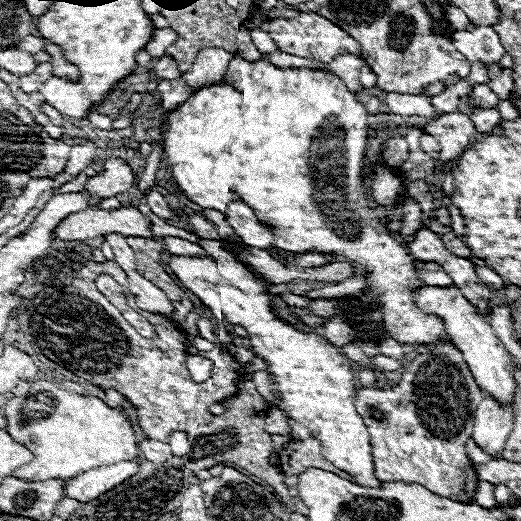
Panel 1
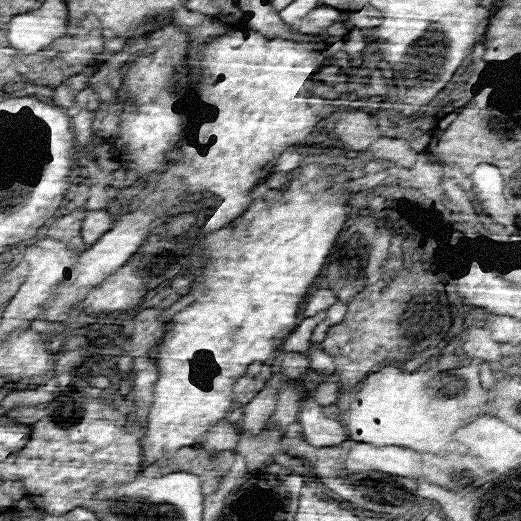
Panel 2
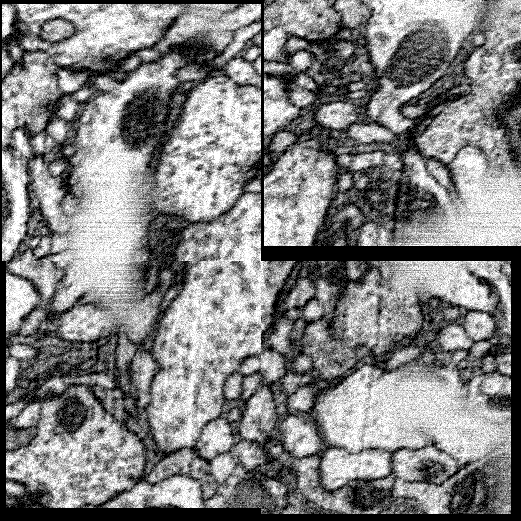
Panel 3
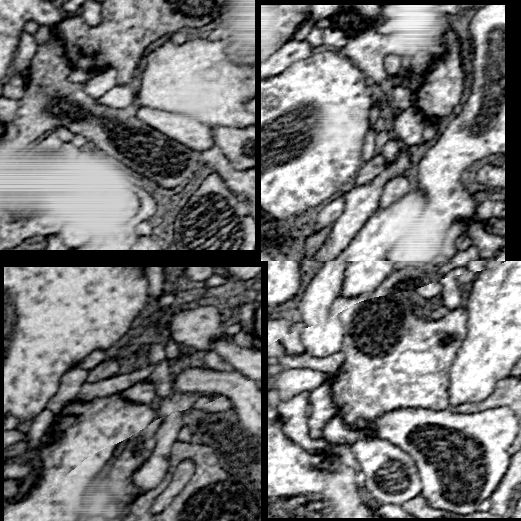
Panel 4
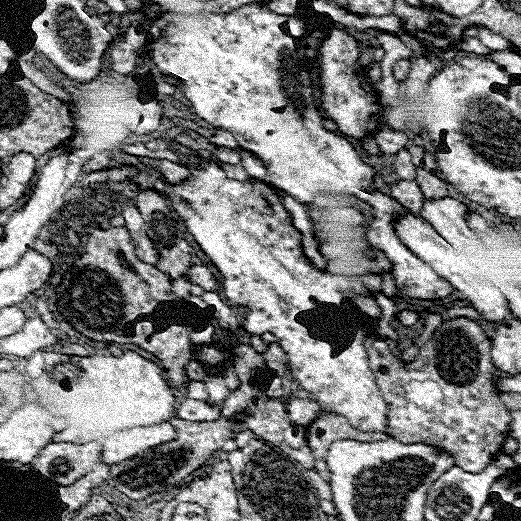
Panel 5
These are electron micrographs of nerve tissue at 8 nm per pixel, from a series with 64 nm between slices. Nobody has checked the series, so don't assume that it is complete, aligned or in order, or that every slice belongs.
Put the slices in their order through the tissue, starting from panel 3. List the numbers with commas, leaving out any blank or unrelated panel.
3, 2, 5, 4, 1

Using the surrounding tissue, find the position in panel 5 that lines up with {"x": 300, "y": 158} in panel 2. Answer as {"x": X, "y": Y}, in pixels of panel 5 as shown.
{"x": 209, "y": 133}

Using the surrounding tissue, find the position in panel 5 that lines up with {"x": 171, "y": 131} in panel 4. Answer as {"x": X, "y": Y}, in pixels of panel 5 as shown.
{"x": 134, "y": 448}

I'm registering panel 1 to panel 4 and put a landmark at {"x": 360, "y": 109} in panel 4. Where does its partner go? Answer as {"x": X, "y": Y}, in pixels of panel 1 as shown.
{"x": 466, "y": 193}

